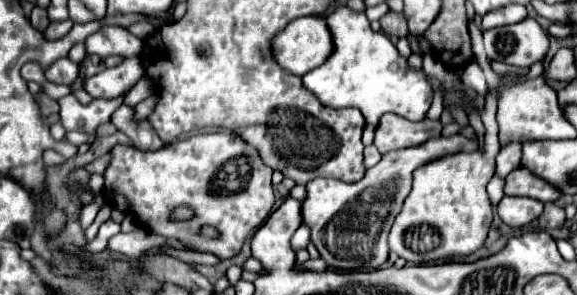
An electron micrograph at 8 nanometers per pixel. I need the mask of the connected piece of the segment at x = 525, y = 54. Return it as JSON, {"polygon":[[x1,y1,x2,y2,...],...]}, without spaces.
{"polygon":[[524,18,512,26,486,30,484,46,490,60,514,66,532,66,546,56,550,40,534,18]]}

